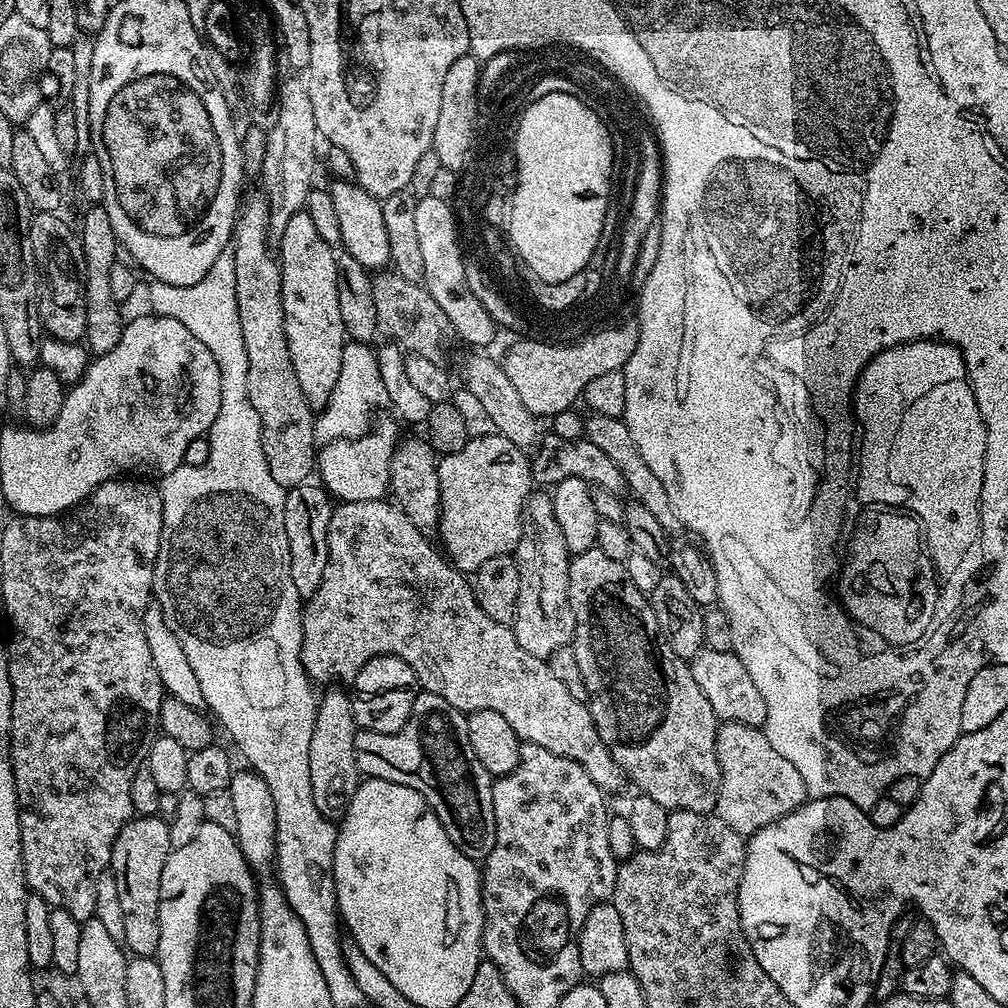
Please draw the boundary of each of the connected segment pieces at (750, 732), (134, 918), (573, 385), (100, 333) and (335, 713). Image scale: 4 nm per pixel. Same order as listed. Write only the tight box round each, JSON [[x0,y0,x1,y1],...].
[[715,721,809,836],[110,815,172,957],[502,318,639,418],[80,204,125,357],[310,687,362,822]]

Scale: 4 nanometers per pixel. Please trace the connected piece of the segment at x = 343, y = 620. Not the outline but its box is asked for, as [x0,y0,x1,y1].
[300,499,626,794]

